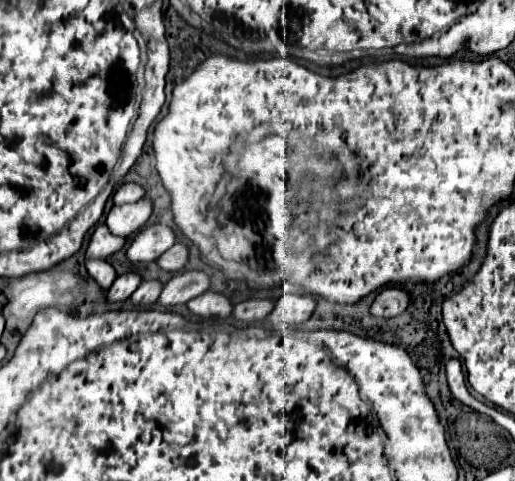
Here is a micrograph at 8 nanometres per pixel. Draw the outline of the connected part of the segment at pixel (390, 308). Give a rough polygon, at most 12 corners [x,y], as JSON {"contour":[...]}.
{"contour":[[400,286],[384,288],[372,302],[372,314],[390,318],[410,306]]}

